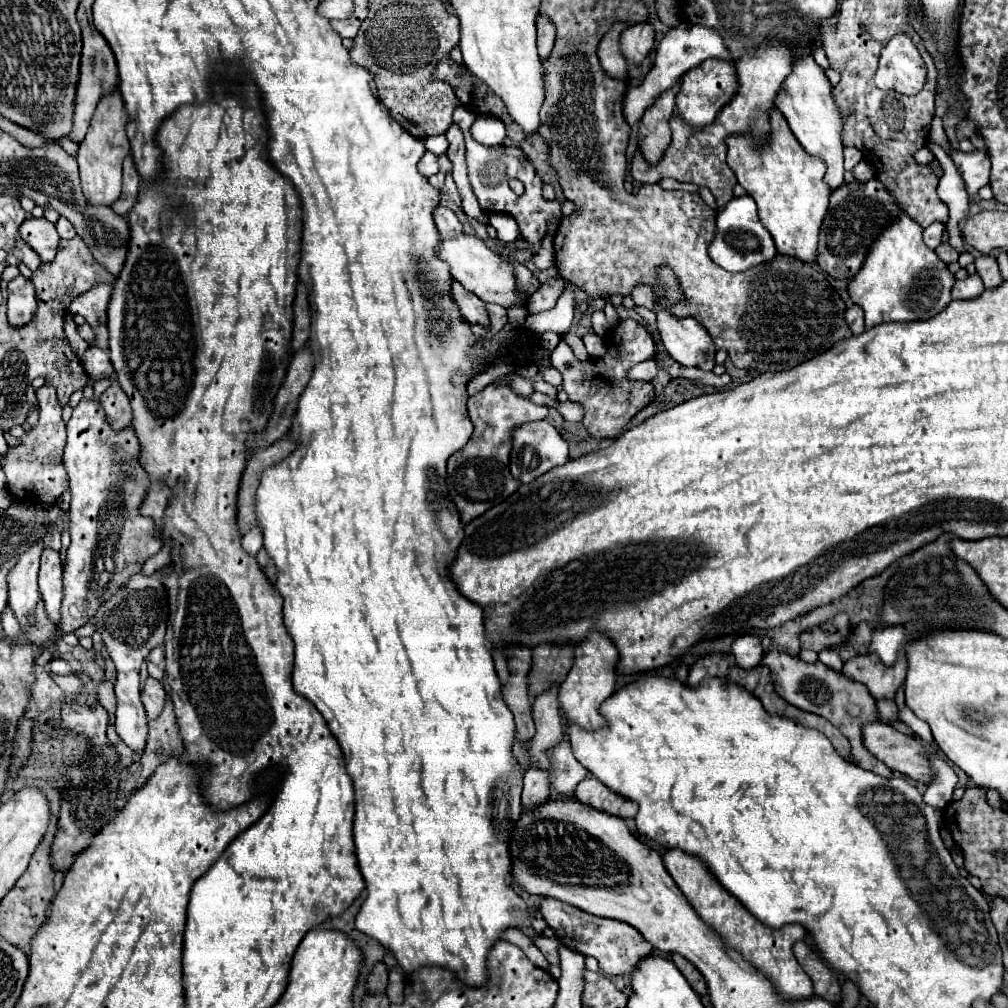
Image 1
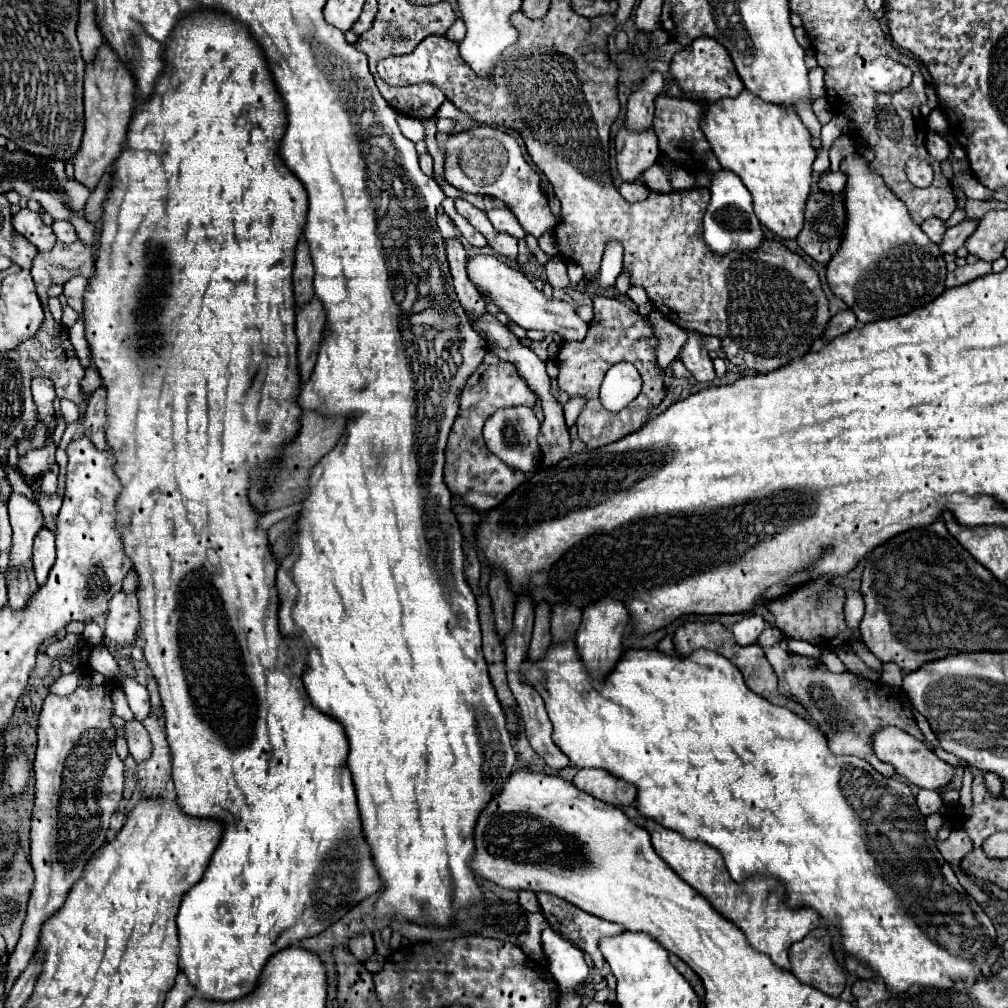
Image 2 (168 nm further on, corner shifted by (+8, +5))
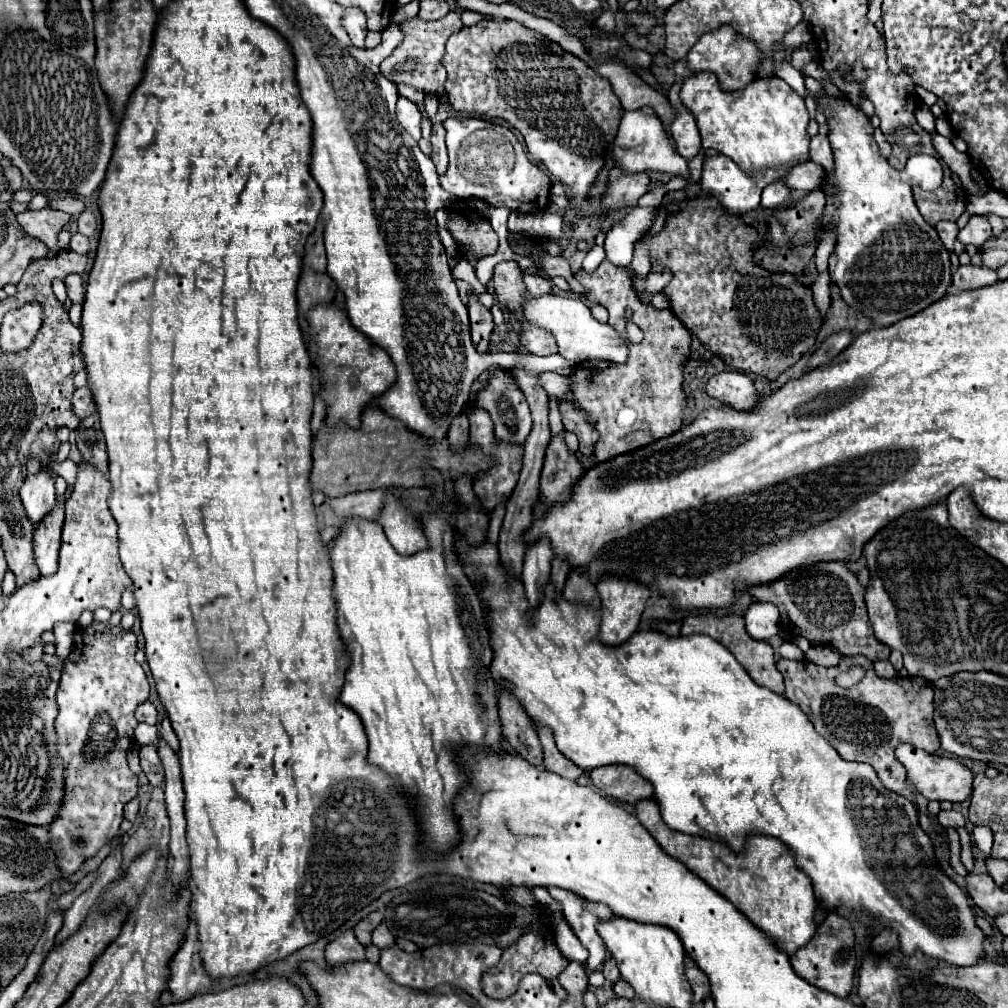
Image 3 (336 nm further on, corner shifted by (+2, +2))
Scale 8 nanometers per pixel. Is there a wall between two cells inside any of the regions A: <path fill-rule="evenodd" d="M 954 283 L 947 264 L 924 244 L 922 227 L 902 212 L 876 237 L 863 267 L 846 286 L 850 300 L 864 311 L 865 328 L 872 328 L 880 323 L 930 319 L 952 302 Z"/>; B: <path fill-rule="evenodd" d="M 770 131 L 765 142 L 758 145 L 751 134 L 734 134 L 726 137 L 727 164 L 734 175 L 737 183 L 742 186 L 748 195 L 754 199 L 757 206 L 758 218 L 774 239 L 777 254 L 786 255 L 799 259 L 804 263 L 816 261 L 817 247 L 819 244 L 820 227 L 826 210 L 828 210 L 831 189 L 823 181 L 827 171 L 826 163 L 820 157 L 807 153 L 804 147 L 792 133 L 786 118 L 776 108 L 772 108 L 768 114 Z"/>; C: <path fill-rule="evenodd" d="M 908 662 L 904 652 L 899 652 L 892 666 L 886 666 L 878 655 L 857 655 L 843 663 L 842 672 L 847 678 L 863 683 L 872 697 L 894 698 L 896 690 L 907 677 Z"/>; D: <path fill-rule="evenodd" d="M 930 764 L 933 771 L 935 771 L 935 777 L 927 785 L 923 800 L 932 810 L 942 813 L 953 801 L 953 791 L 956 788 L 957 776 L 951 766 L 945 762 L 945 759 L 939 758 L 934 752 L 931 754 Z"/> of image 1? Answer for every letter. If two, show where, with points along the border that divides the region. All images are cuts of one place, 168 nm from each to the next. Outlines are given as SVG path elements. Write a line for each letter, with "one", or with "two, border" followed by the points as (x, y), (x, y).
A: one
B: one
C: one
D: one

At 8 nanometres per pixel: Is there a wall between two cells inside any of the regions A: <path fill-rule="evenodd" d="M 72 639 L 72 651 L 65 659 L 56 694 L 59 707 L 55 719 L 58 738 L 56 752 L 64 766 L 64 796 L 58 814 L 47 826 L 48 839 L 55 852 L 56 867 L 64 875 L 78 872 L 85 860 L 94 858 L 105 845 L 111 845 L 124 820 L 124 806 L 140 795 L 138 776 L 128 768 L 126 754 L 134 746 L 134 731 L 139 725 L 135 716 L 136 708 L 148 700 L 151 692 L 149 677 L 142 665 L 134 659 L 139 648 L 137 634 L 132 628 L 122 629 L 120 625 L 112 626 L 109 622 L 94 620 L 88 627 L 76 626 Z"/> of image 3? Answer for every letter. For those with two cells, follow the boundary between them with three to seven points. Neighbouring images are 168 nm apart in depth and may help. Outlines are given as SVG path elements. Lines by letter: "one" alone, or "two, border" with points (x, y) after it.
A: one

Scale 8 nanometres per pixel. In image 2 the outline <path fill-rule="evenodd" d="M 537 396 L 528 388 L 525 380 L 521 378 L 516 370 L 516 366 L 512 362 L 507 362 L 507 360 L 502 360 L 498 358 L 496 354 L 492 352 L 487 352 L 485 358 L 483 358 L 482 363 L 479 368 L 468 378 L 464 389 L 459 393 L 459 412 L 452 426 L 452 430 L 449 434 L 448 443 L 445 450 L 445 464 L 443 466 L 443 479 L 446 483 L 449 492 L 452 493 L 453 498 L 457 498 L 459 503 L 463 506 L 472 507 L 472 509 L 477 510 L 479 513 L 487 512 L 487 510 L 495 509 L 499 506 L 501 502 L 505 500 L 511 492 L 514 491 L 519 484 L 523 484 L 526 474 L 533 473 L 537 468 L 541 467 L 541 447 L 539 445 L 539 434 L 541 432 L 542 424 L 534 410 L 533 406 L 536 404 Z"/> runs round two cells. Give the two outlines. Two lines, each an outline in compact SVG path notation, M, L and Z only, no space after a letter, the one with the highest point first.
M487 352L479 368L468 378L459 393L459 412L449 434L445 450L443 479L453 498L463 506L472 507L479 513L495 509L519 484L523 484L526 474L507 466L496 454L488 450L483 438L483 427L487 418L496 410L515 406L532 408L537 396L528 388L512 362L498 358Z
M519 405L496 410L491 418L487 418L483 427L484 443L488 450L496 454L507 466L525 474L533 473L541 467L541 447L538 438L542 424L532 409Z

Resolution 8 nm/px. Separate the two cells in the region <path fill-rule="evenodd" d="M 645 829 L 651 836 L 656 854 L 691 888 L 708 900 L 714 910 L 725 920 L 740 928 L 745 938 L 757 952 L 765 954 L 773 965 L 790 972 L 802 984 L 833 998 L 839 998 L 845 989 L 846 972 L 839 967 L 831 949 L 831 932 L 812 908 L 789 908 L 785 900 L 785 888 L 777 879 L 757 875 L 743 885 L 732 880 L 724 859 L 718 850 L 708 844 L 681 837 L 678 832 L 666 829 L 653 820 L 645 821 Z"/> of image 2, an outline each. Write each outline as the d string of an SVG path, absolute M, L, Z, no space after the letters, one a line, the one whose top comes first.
M647 819L644 827L651 836L656 854L684 882L708 900L725 920L740 928L750 947L768 956L773 965L781 970L792 973L789 959L790 946L796 941L803 940L811 930L823 924L814 909L789 908L785 900L783 884L769 876L757 875L748 879L743 885L737 884L732 880L720 852L704 842L681 837L678 832L666 829L653 820Z
M825 926L811 930L803 940L794 942L789 949L789 959L792 974L799 982L839 998L845 989L846 972L834 958L831 932L826 932Z

